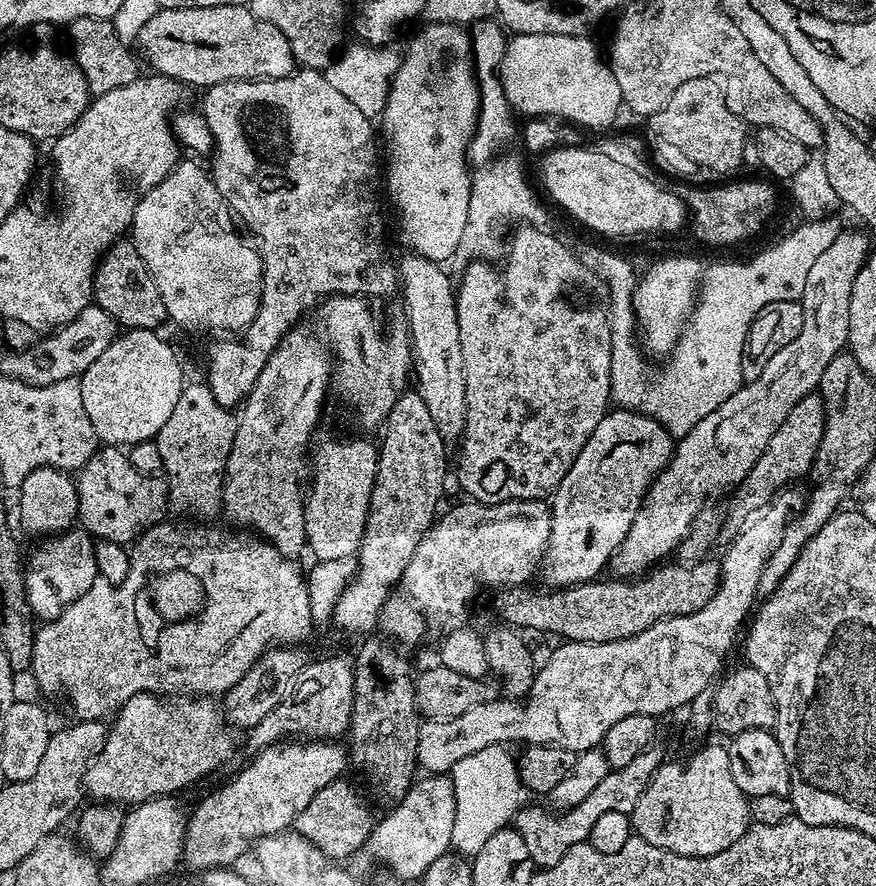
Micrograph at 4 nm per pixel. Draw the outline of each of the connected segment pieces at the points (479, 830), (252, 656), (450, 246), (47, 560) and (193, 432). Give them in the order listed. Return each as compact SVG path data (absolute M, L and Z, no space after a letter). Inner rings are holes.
M503 744L486 746L486 750L478 750L478 754L470 754L470 758L462 758L452 767L450 779L454 786L454 802L456 803L456 817L454 818L454 830L452 831L452 848L465 858L475 856L482 846L486 846L489 838L494 838L498 830L509 827L510 821L522 807L520 795L525 795L526 789L520 783L520 771L514 756Z
M156 522L138 536L144 543L144 600L147 611L184 618L194 614L196 626L188 626L188 650L182 668L164 668L164 684L153 696L165 698L191 694L216 698L237 684L268 649L300 646L314 631L305 569L284 556L256 534L239 536L216 528L175 528ZM160 560L168 569L160 572Z
M428 22L408 44L382 113L388 143L386 192L400 215L408 248L437 262L453 259L470 210L468 143L480 117L472 42L459 24Z
M65 530L51 538L44 538L32 553L27 553L26 567L24 569L24 585L26 598L33 617L40 622L51 622L70 606L98 578L94 550L96 549L93 537L84 530Z
M185 383L170 418L154 437L161 454L161 466L163 479L168 481L168 498L171 507L180 512L200 512L208 508L212 503L219 501L222 496L222 477L224 467L230 454L230 446L234 446L234 434L238 420L229 409L224 408L214 398L214 394L208 389L207 383Z

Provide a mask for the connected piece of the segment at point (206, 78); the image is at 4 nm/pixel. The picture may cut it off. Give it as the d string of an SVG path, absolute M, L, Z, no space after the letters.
M236 2L209 8L160 8L150 18L150 22L142 26L136 46L138 50L144 51L153 73L179 80L184 86L193 84L197 90L231 80L277 80L291 76L298 68L286 34L282 34L282 30L270 22L262 22L252 13L251 7L244 5L243 8Z

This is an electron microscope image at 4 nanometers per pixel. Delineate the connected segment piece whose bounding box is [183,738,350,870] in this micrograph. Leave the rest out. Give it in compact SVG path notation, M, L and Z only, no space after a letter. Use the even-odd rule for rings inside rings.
M315 738L307 742L272 744L269 748L259 749L253 756L256 757L233 780L226 781L217 792L210 793L193 812L191 809L188 829L184 833L183 854L183 859L186 864L188 860L190 867L205 870L235 865L235 860L263 836L291 829L298 814L306 810L310 798L314 798L322 786L330 786L330 782L341 779L345 775L344 767L350 764L350 756L343 743Z

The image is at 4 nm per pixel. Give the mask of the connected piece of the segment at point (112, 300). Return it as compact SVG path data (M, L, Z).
M128 238L113 244L97 264L94 304L95 307L106 310L106 314L113 316L117 325L125 329L156 330L160 328L160 323L168 320L168 311L158 294L158 286L154 286L154 278L150 270L146 270L146 262L142 262L142 254L138 254L135 244Z

